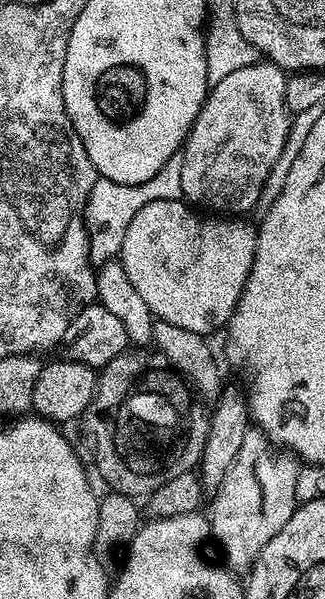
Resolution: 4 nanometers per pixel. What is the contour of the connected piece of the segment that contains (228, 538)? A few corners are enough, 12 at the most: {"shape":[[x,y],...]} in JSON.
{"shape":[[247,430],[210,538],[250,572],[300,498],[300,460]]}

